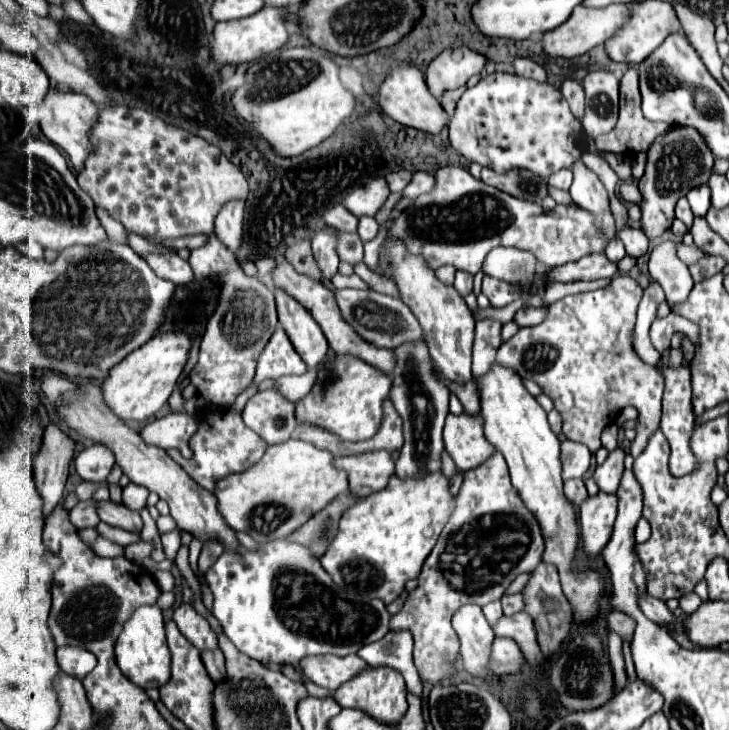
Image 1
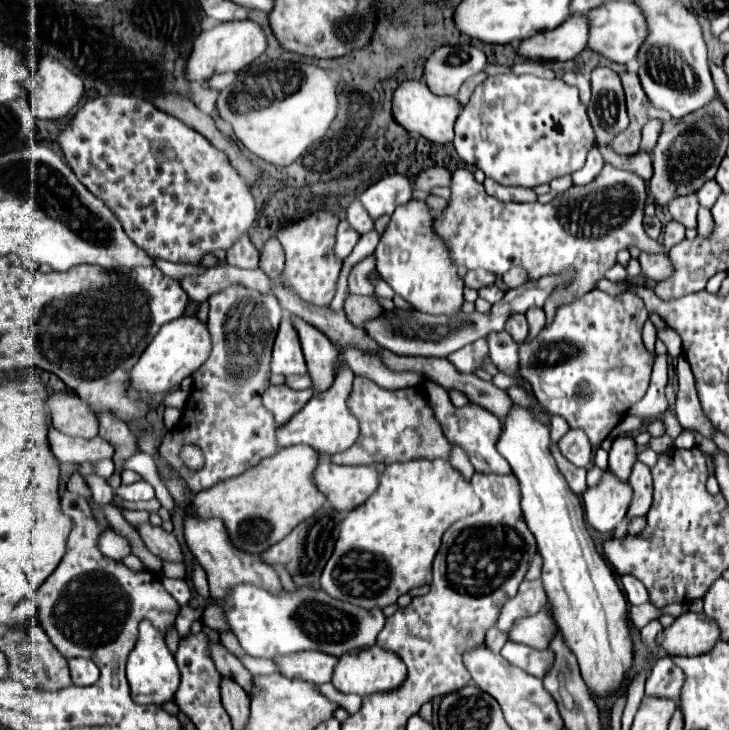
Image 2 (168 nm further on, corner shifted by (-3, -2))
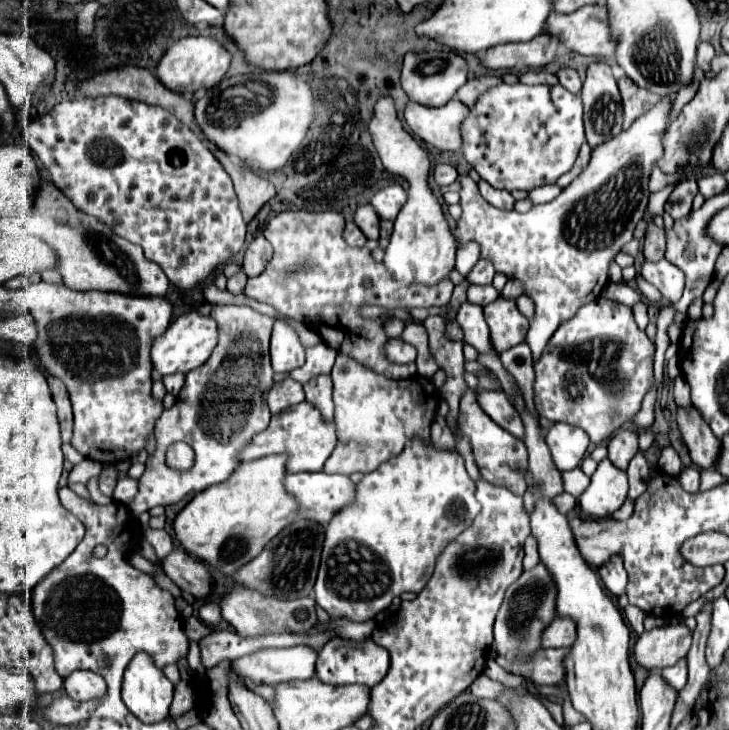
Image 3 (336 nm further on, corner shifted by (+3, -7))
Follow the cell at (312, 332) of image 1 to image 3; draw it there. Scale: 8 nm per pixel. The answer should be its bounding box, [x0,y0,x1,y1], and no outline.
[303,375,333,419]

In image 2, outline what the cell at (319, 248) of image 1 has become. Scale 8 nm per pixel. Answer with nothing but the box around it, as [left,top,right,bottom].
[335,220,359,258]

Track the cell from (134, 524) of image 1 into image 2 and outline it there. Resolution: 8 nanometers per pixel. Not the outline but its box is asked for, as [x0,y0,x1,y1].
[137,522,185,562]

